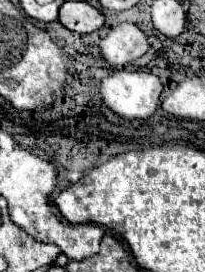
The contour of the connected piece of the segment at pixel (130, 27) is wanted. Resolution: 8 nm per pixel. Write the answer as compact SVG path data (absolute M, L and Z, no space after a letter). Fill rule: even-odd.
M125 22L111 28L109 34L101 38L99 50L107 64L121 68L147 52L147 36L135 24Z

